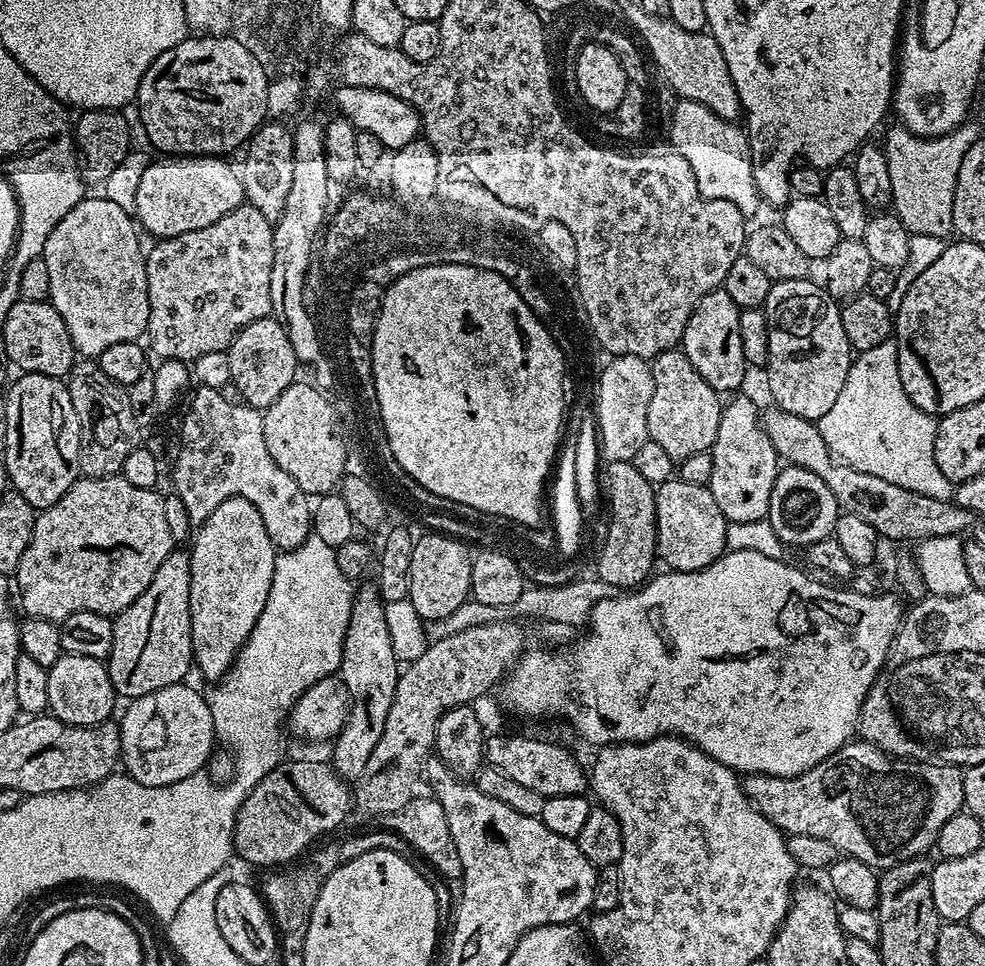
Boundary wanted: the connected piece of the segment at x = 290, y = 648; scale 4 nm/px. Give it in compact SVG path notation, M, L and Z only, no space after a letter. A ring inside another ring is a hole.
M309 540L296 549L289 549L286 553L277 555L275 572L272 575L272 588L268 592L267 601L264 603L262 614L259 615L258 622L252 628L251 634L248 636L248 639L245 640L244 647L237 653L237 657L233 660L231 667L217 683L219 684L218 688L214 689L212 694L208 696L212 720L215 720L216 716L279 716L282 718L285 715L286 709L289 709L294 704L297 697L305 693L309 687L315 685L315 683L327 675L335 673L339 669L339 664L342 659L344 640L344 636L336 636L336 628L340 628L340 631L344 634L346 633L346 627L343 624L336 624L336 596L340 596L340 620L348 620L344 616L344 596L354 596L354 590L345 571L337 563L334 548L317 540ZM332 638L335 638L336 645L330 648L329 642ZM300 676L308 676L308 680L304 680L304 684L300 684Z

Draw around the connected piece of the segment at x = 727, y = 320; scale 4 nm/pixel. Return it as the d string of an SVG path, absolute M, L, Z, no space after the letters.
M717 290L700 299L690 314L690 322L686 322L682 350L686 358L690 358L690 366L694 366L694 370L717 394L735 393L735 388L744 380L746 361L742 354L742 336L738 330L741 311L730 294Z

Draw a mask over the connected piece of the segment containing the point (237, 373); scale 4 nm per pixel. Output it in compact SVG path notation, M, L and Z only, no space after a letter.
M265 318L250 322L233 336L226 351L232 375L231 387L236 387L249 405L271 404L293 382L297 358L288 337L288 329L279 319Z

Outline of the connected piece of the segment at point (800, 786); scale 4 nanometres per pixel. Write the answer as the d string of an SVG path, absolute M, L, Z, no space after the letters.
M860 738L843 744L839 752L830 754L818 762L818 766L802 774L748 774L743 777L742 787L753 808L757 808L781 832L788 836L809 836L830 842L837 853L853 856L871 868L887 870L895 864L923 857L924 851L935 845L938 830L942 830L945 822L963 809L963 777L961 765L890 756L878 745Z

